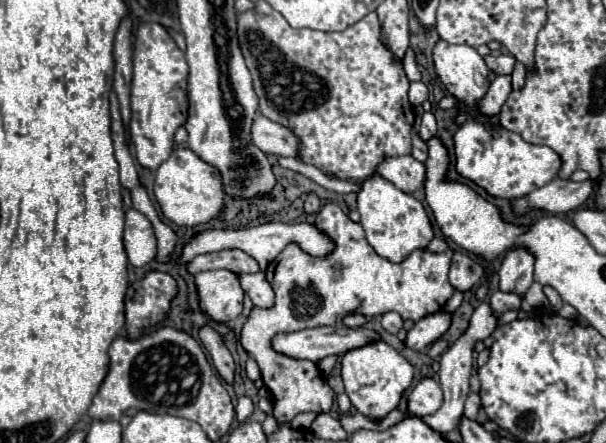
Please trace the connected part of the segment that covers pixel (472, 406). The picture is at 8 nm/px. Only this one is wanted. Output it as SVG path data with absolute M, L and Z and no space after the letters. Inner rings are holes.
M471 392L467 396L467 402L465 402L465 416L469 416L471 420L475 420L477 412L479 412L479 394Z

